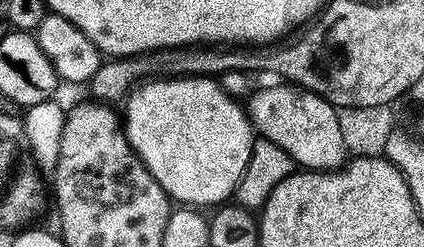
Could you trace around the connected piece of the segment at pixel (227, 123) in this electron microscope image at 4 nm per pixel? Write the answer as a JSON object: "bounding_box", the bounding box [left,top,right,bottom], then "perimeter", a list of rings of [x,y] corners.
{"bounding_box":[123,76,255,207],"perimeter":[[[162,76],[160,79],[149,79],[136,86],[124,98],[123,107],[123,128],[125,137],[129,141],[130,147],[137,153],[137,158],[155,175],[155,179],[163,187],[163,191],[168,193],[174,202],[180,203],[185,207],[205,207],[201,205],[218,206],[230,200],[237,192],[237,184],[241,181],[241,176],[245,173],[247,163],[253,154],[253,143],[255,140],[255,130],[249,123],[246,110],[236,105],[234,98],[221,88],[220,84],[212,76]]]}

